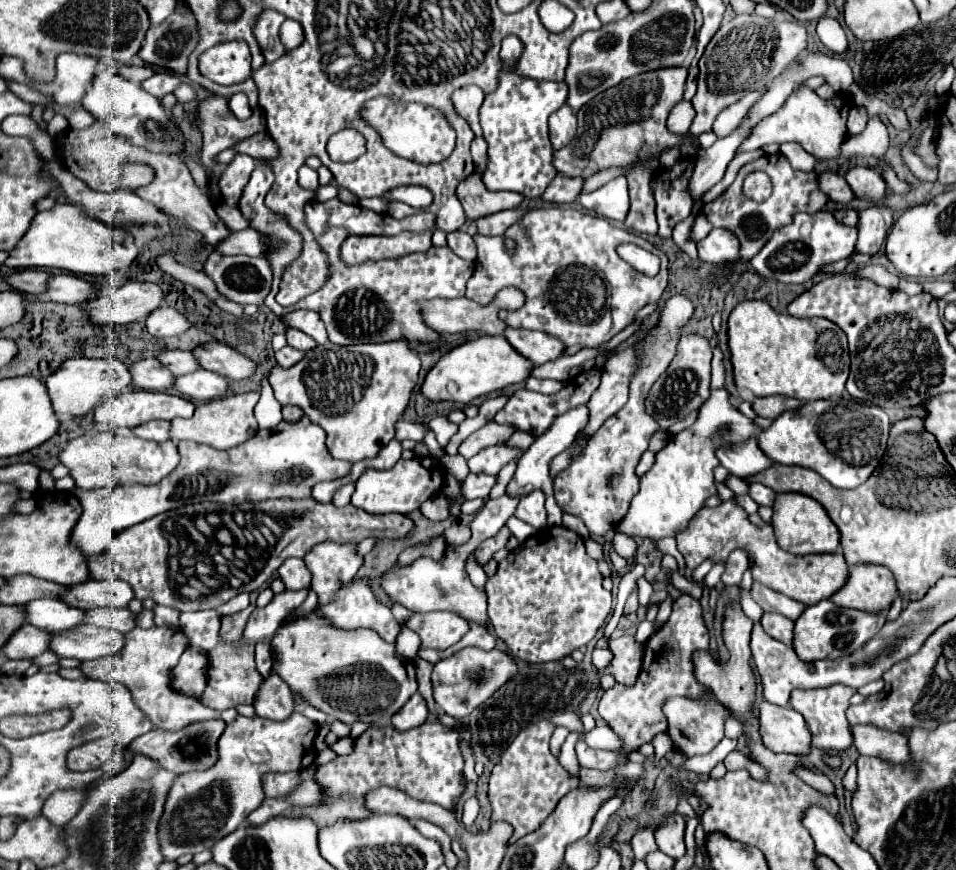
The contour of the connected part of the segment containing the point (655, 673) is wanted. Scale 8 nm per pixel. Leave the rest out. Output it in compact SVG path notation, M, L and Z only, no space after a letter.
M681 594L679 598L673 600L673 612L671 612L671 618L667 620L667 624L653 636L653 642L663 642L663 648L661 652L657 652L657 656L651 656L651 638L645 642L645 648L643 648L643 670L641 670L641 676L637 680L635 686L621 686L621 684L615 684L613 688L609 688L601 700L599 700L599 710L601 710L601 718L611 726L611 730L621 738L623 742L623 748L621 750L595 750L595 748L589 748L583 740L577 742L575 750L577 750L577 760L583 768L593 768L593 770L599 770L599 772L605 772L605 770L613 770L617 766L623 766L627 762L627 756L631 752L637 752L643 744L649 744L659 732L665 732L667 726L665 726L665 720L661 718L661 702L669 696L687 696L687 698L707 698L711 694L711 690L707 686L701 686L693 674L693 654L697 650L707 650L711 652L709 648L709 632L707 632L707 626L705 626L705 620L701 618L701 606L699 606L699 600L691 598L689 594Z

